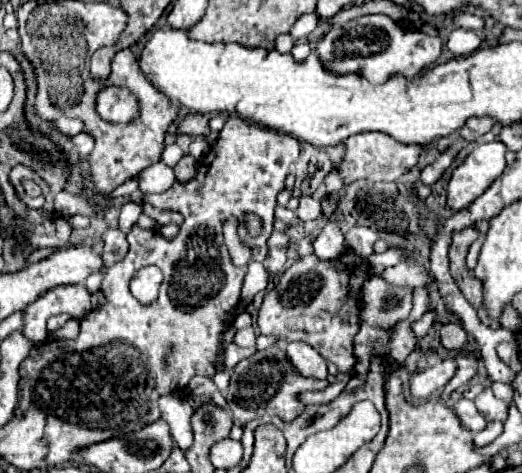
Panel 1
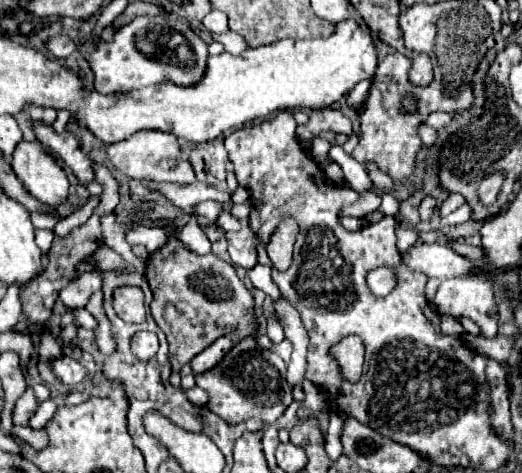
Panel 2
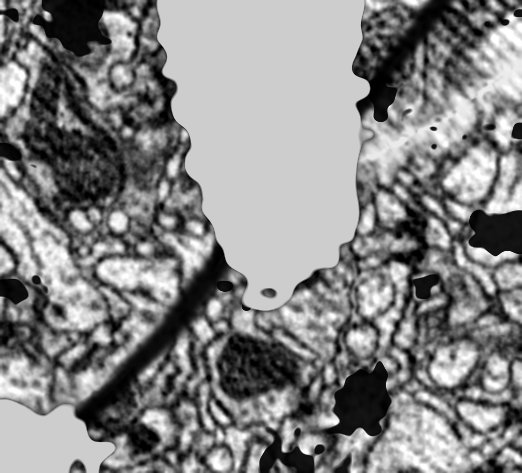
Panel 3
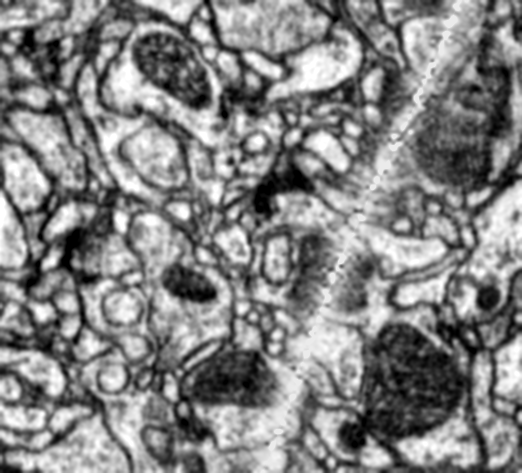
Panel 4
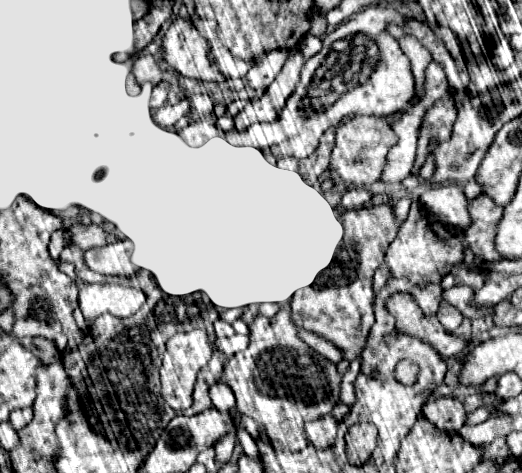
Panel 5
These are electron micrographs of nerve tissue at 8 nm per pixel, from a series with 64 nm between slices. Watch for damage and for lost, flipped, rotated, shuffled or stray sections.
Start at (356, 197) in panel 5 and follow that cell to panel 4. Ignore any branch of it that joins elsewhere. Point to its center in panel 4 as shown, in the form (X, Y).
(181, 211)

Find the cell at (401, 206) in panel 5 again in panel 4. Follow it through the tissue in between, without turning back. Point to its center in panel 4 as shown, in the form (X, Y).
(120, 221)

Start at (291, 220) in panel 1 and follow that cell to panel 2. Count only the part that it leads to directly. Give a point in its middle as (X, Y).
(242, 211)

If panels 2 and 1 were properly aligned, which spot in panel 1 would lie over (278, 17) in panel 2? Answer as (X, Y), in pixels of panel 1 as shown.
(243, 17)

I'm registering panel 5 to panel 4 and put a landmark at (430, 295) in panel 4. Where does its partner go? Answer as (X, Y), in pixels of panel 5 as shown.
(94, 302)

